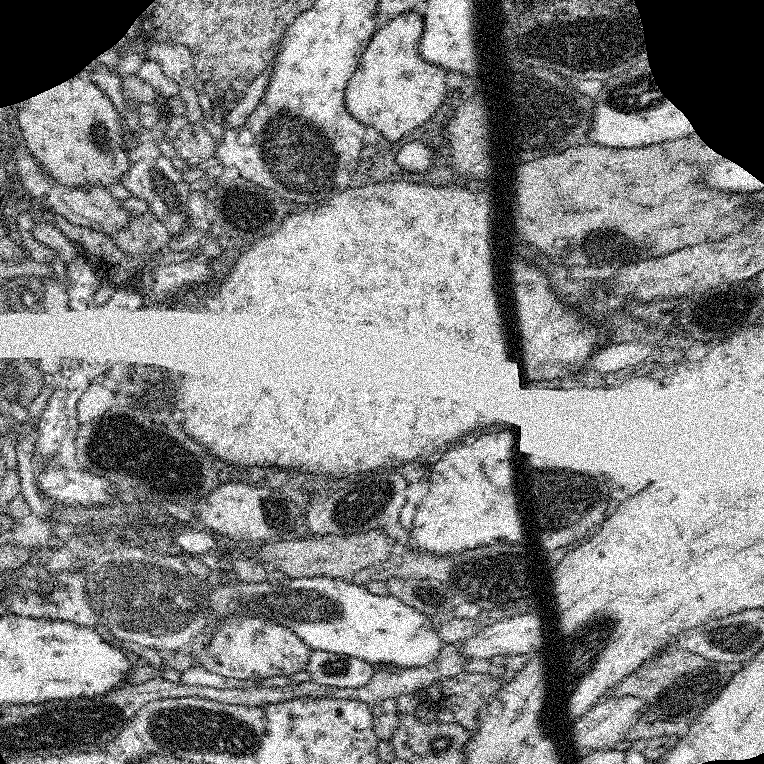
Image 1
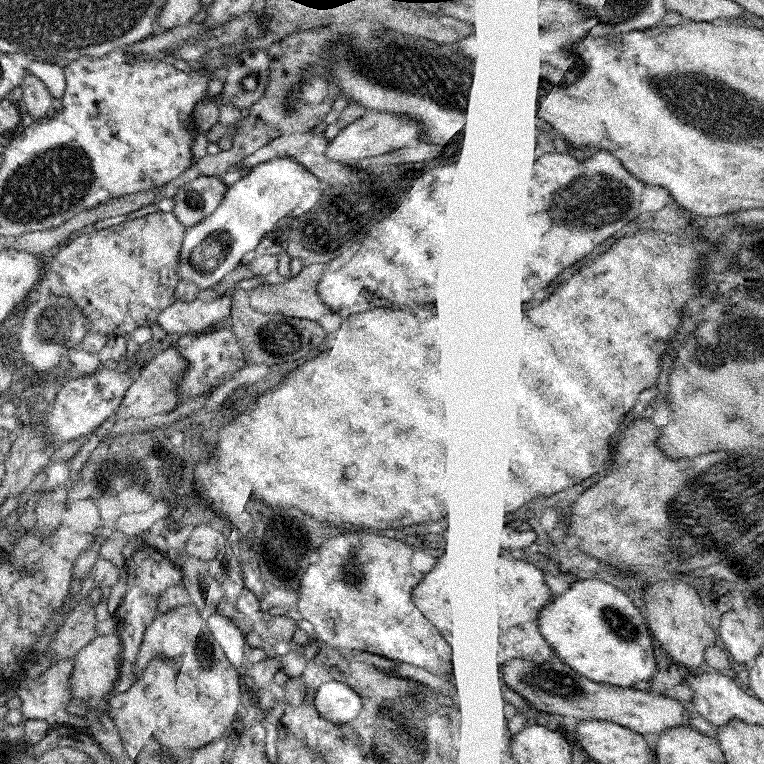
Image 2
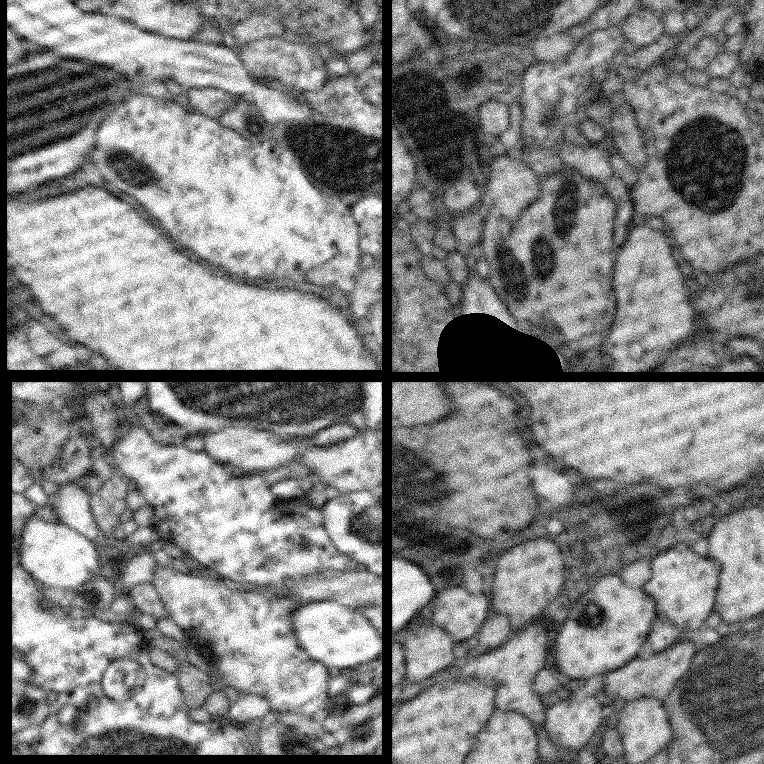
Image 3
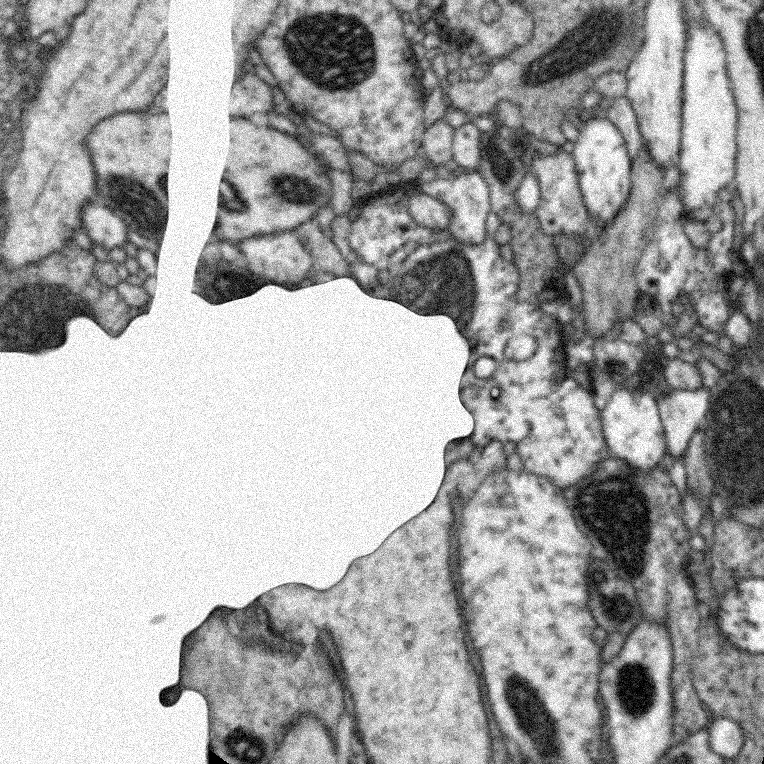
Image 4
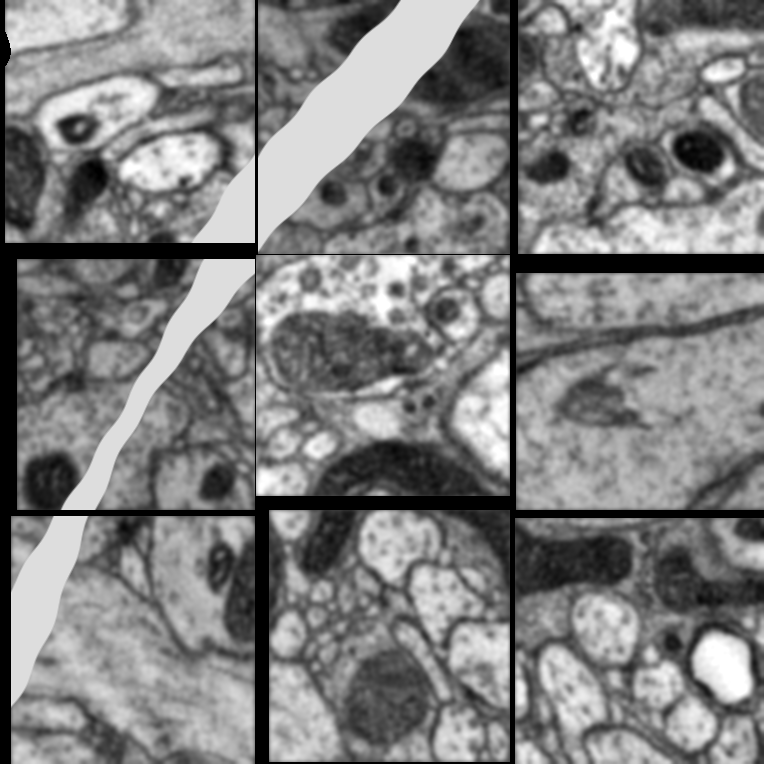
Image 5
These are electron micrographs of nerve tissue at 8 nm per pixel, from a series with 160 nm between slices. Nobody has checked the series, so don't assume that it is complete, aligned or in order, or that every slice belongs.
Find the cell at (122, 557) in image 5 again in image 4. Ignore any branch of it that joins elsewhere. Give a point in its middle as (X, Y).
(250, 94)

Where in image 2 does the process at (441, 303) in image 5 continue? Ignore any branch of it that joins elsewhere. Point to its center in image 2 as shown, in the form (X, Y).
(269, 339)

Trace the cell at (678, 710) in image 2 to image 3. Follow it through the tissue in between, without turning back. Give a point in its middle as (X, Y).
(655, 677)

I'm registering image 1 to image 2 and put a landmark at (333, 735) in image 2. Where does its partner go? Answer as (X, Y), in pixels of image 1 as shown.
(204, 39)

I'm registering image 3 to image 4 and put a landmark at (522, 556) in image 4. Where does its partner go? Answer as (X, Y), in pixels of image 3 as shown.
(236, 194)

